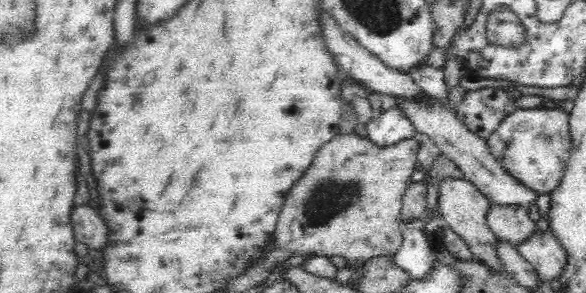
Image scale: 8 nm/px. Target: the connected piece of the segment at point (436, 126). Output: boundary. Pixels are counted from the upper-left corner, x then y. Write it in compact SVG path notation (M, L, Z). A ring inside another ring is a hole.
M432 99L427 103L414 103L412 101L396 102L415 126L415 132L427 134L439 146L442 155L446 155L464 173L465 178L489 198L494 205L522 206L536 210L537 192L524 186L519 180L508 174L508 171L493 157L487 140L474 134L460 119L451 113L444 103L438 99Z

